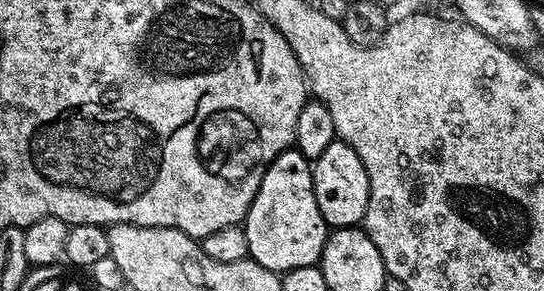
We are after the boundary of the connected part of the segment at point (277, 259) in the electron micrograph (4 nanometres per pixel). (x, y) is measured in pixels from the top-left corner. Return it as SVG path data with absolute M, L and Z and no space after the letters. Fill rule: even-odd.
M291 148L270 162L244 219L244 229L250 258L269 270L285 272L304 268L321 259L328 227L316 204L311 159L305 158L297 148Z

